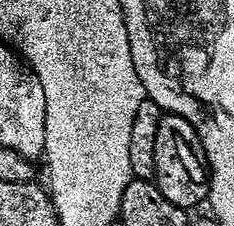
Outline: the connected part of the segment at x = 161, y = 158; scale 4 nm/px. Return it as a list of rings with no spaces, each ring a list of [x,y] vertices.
[[[175,113],[164,114],[157,121],[156,131],[154,132],[154,148],[152,149],[152,178],[154,179],[155,186],[158,188],[158,192],[170,204],[175,206],[191,208],[191,206],[198,205],[199,202],[203,203],[208,197],[208,172],[197,147],[194,145],[195,142],[196,132],[192,123],[182,120]]]

